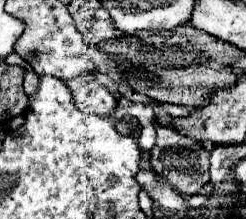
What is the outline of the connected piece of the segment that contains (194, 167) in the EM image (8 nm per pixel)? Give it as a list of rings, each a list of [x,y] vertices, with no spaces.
[[[157,121],[153,125],[157,131],[157,141],[155,141],[153,149],[149,151],[151,153],[151,169],[155,173],[159,173],[159,177],[163,181],[173,185],[179,193],[197,195],[209,183],[209,151],[201,143],[193,141],[191,137],[185,137],[179,131],[175,131],[173,127],[165,127]]]

